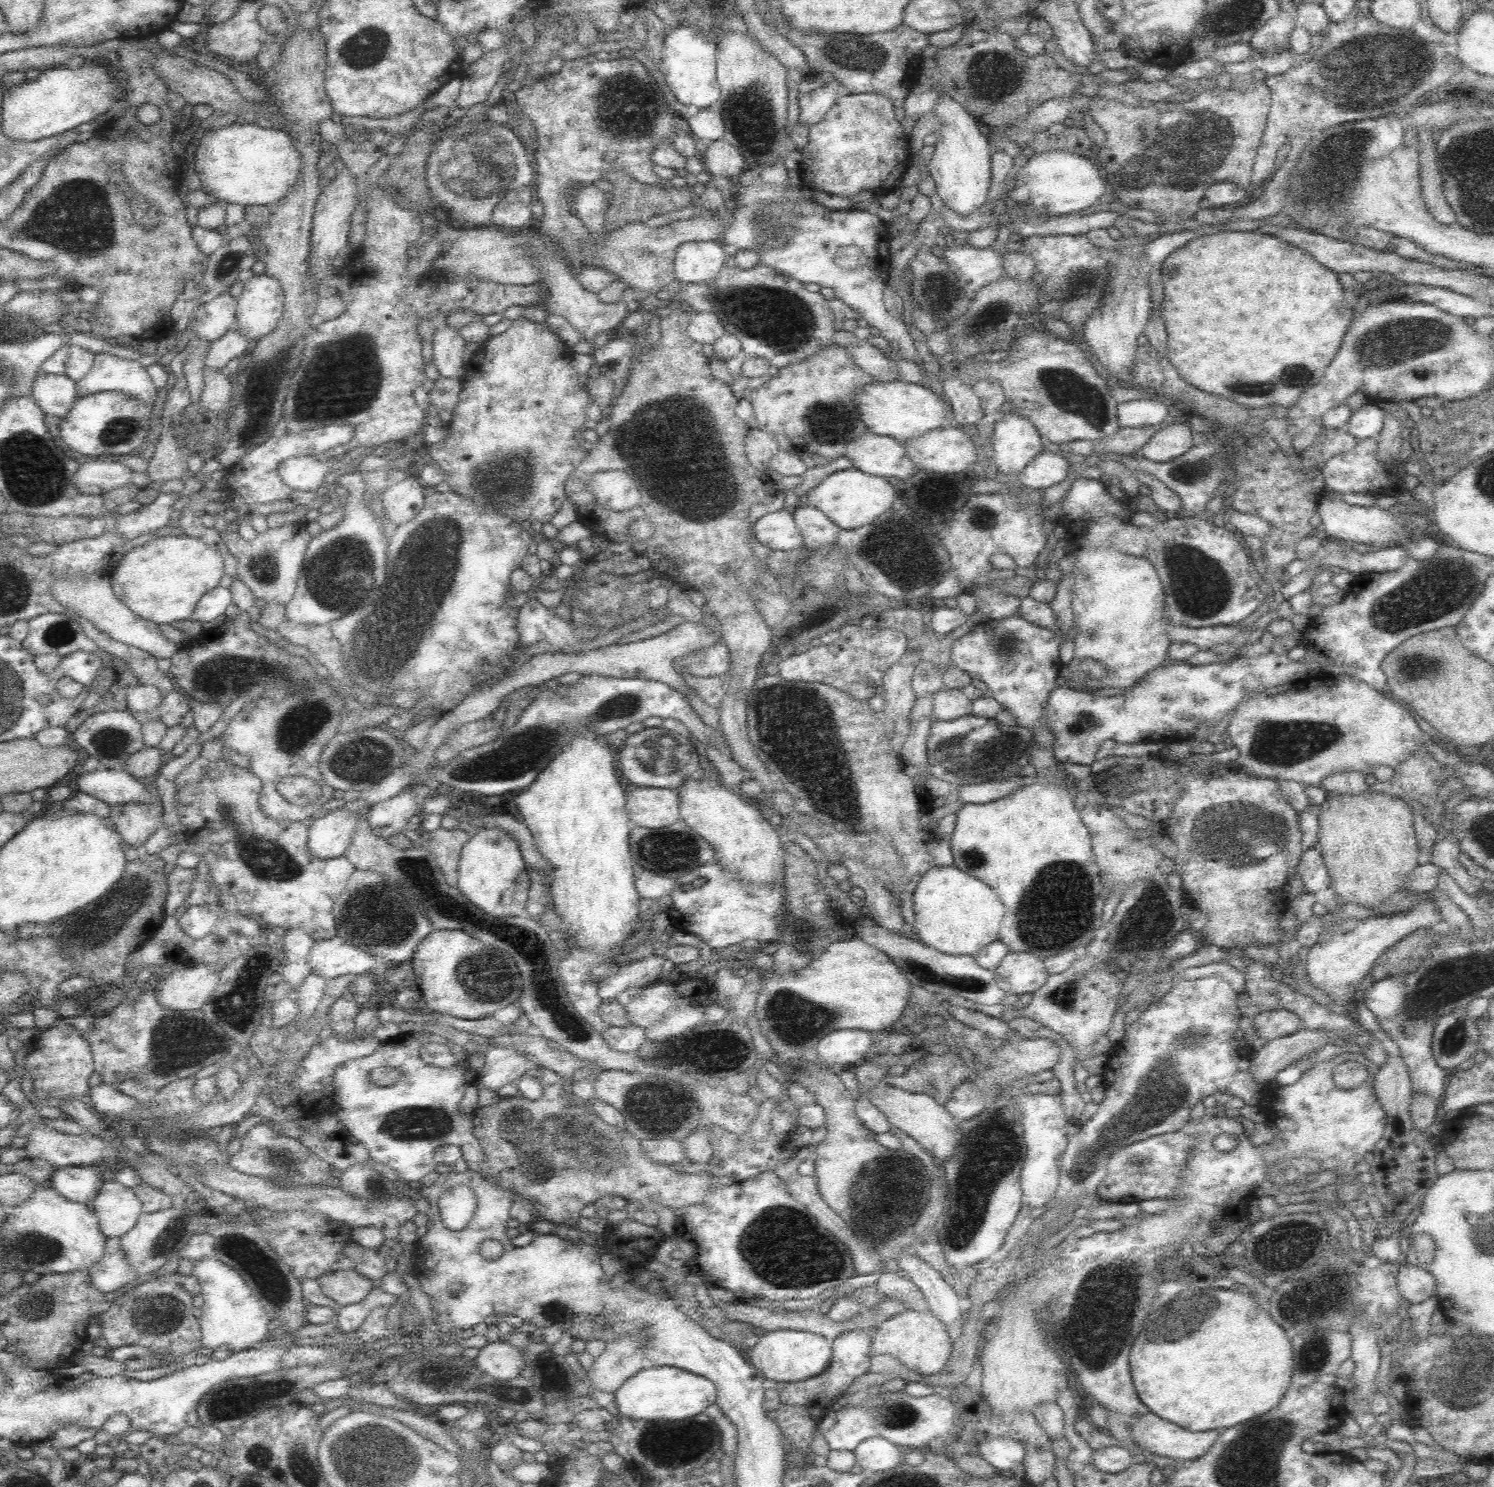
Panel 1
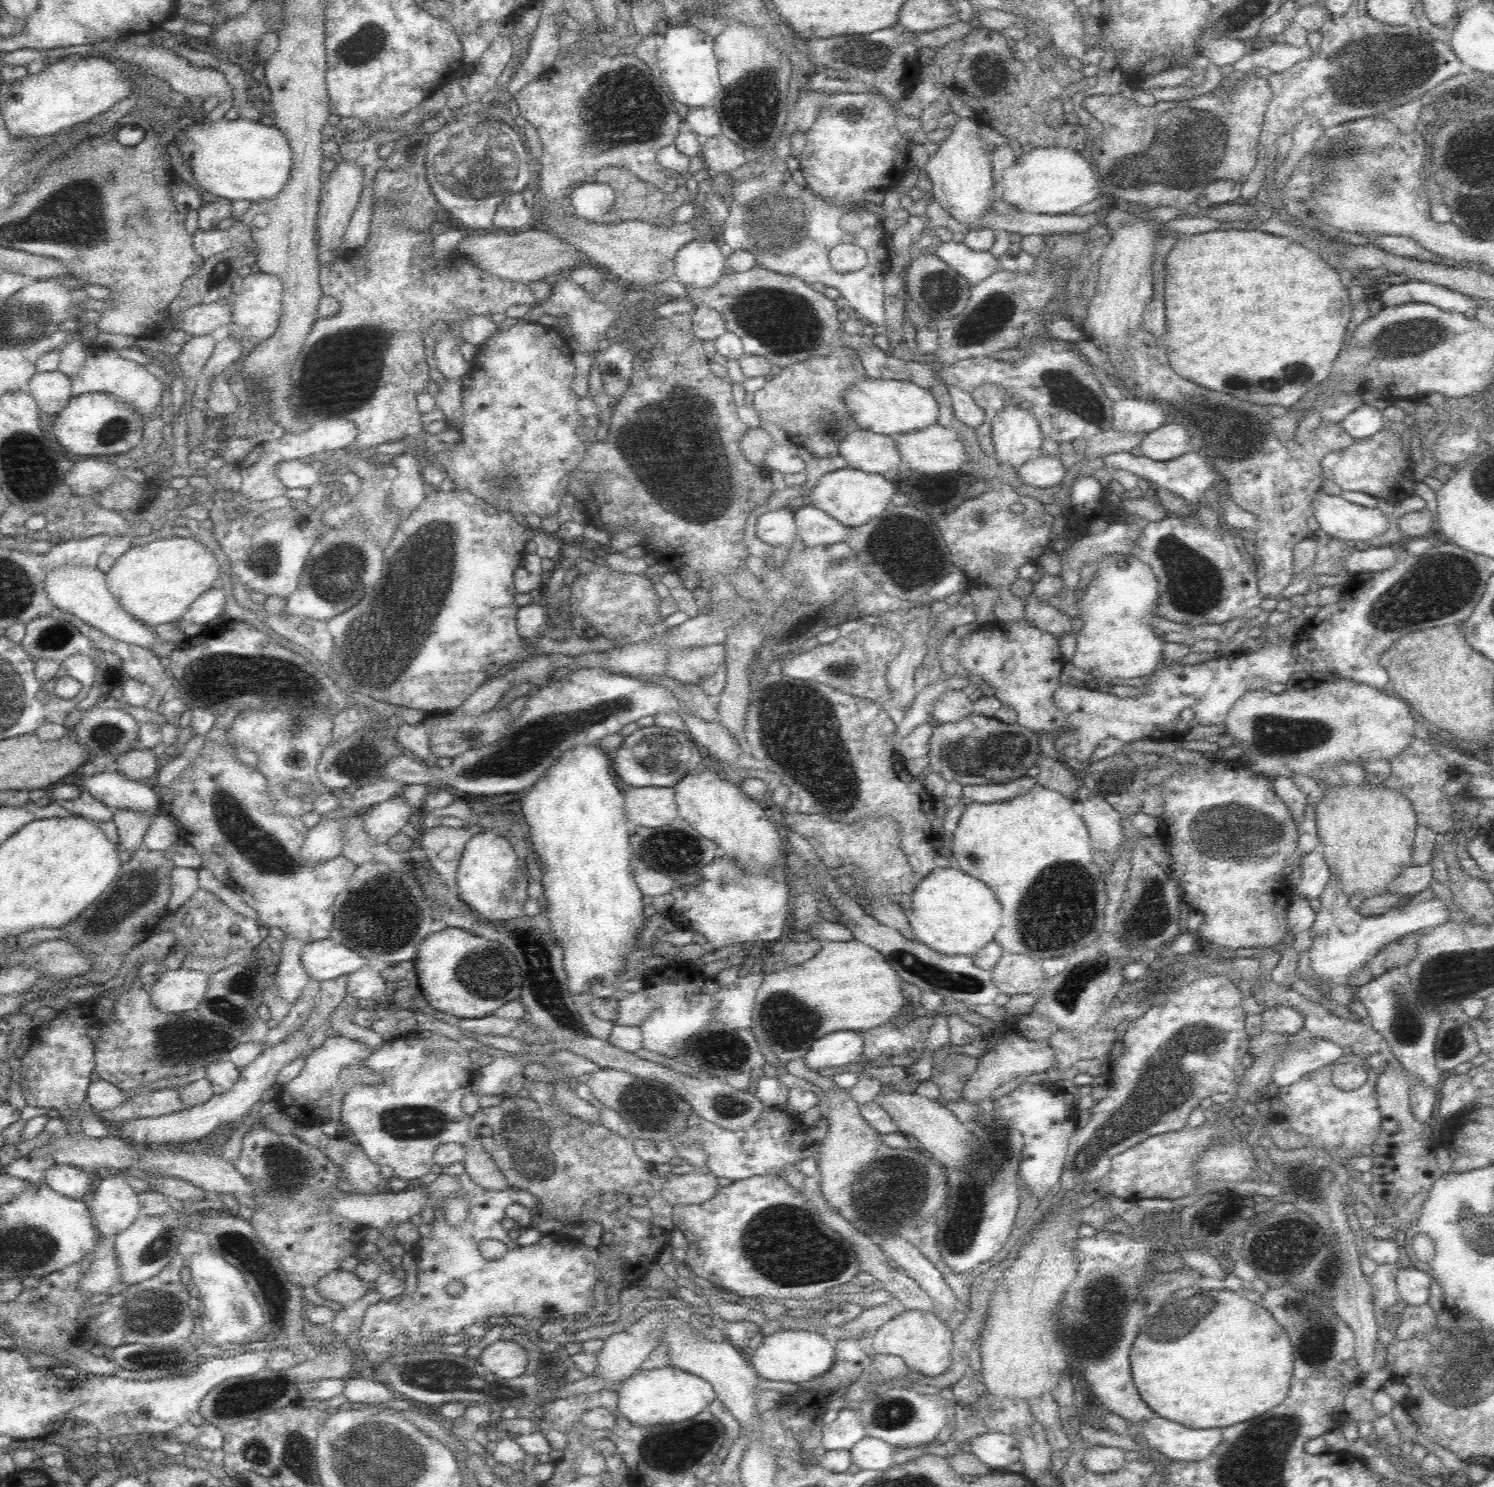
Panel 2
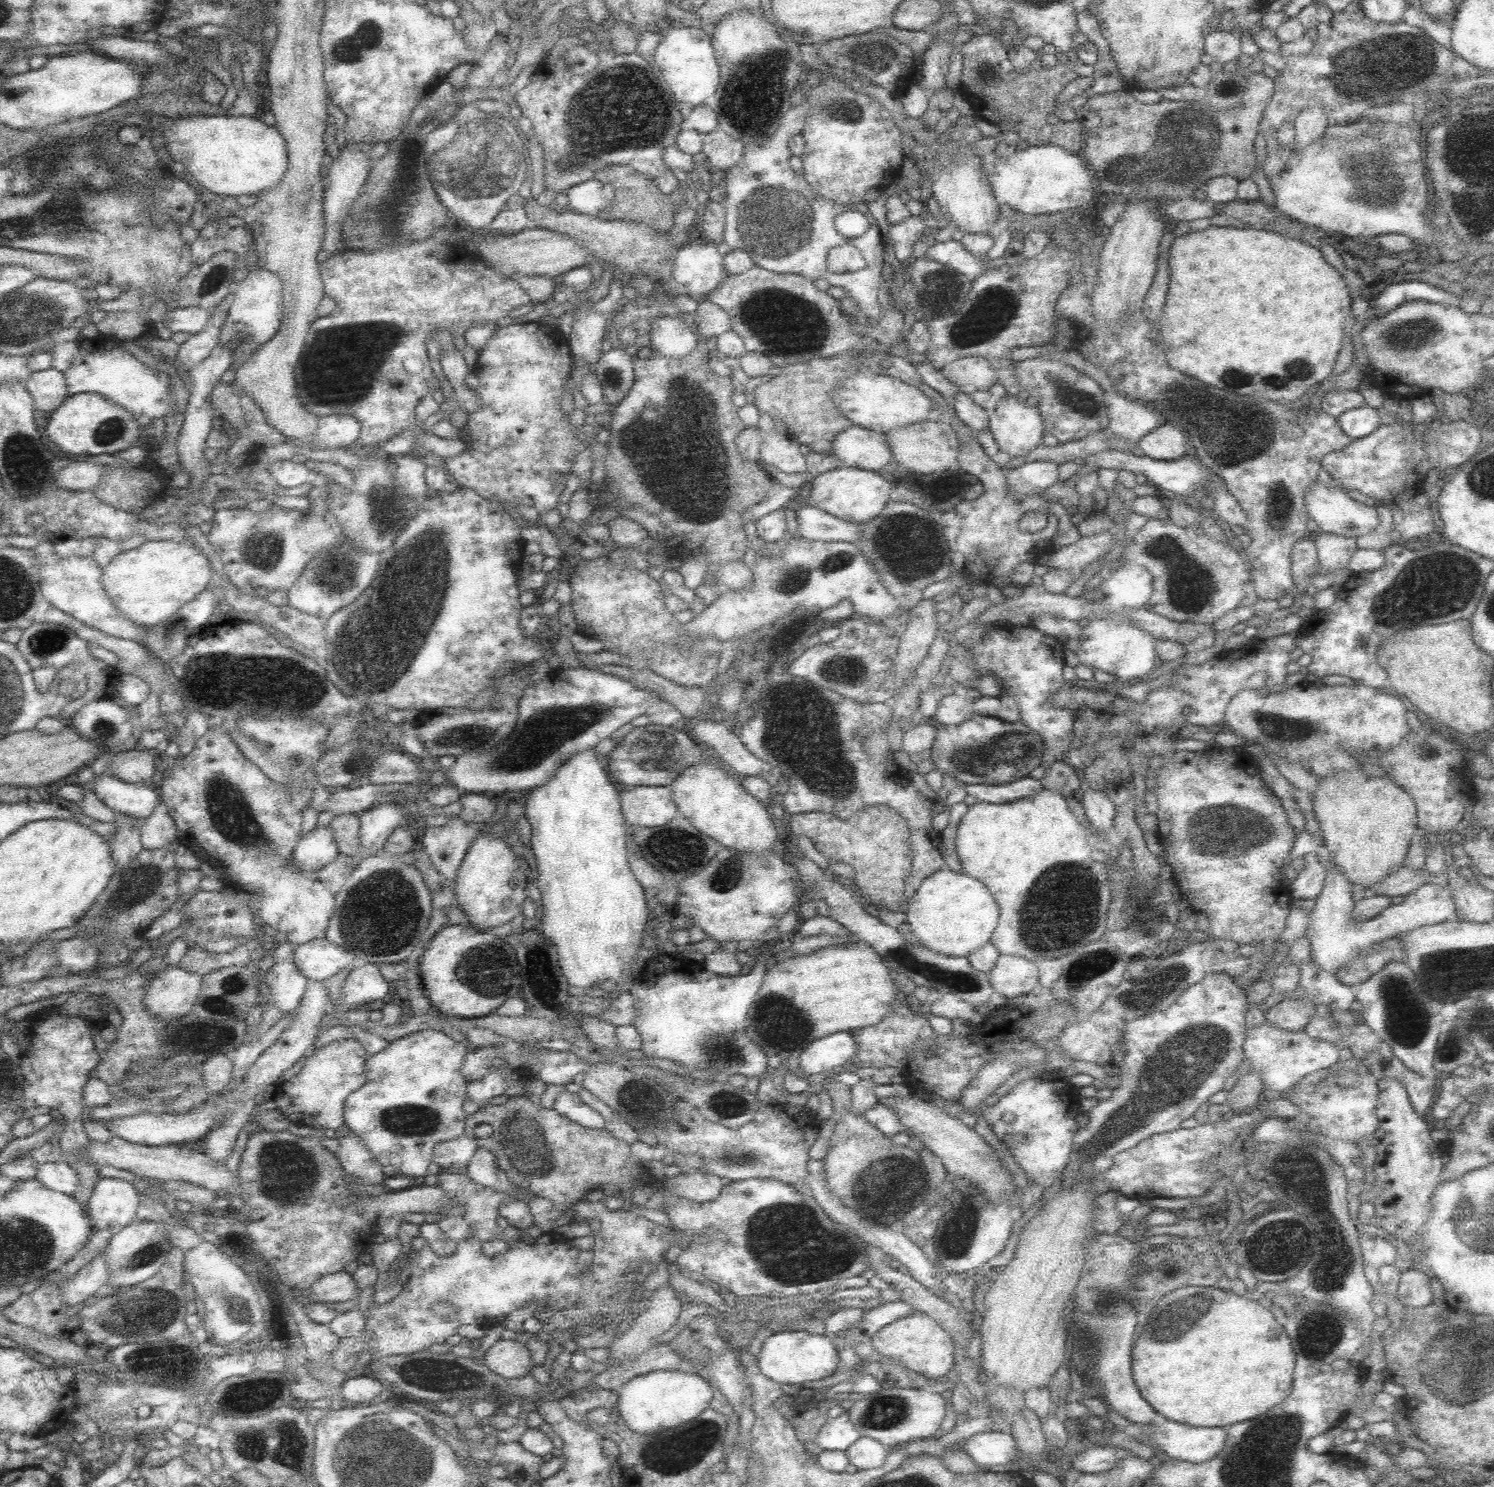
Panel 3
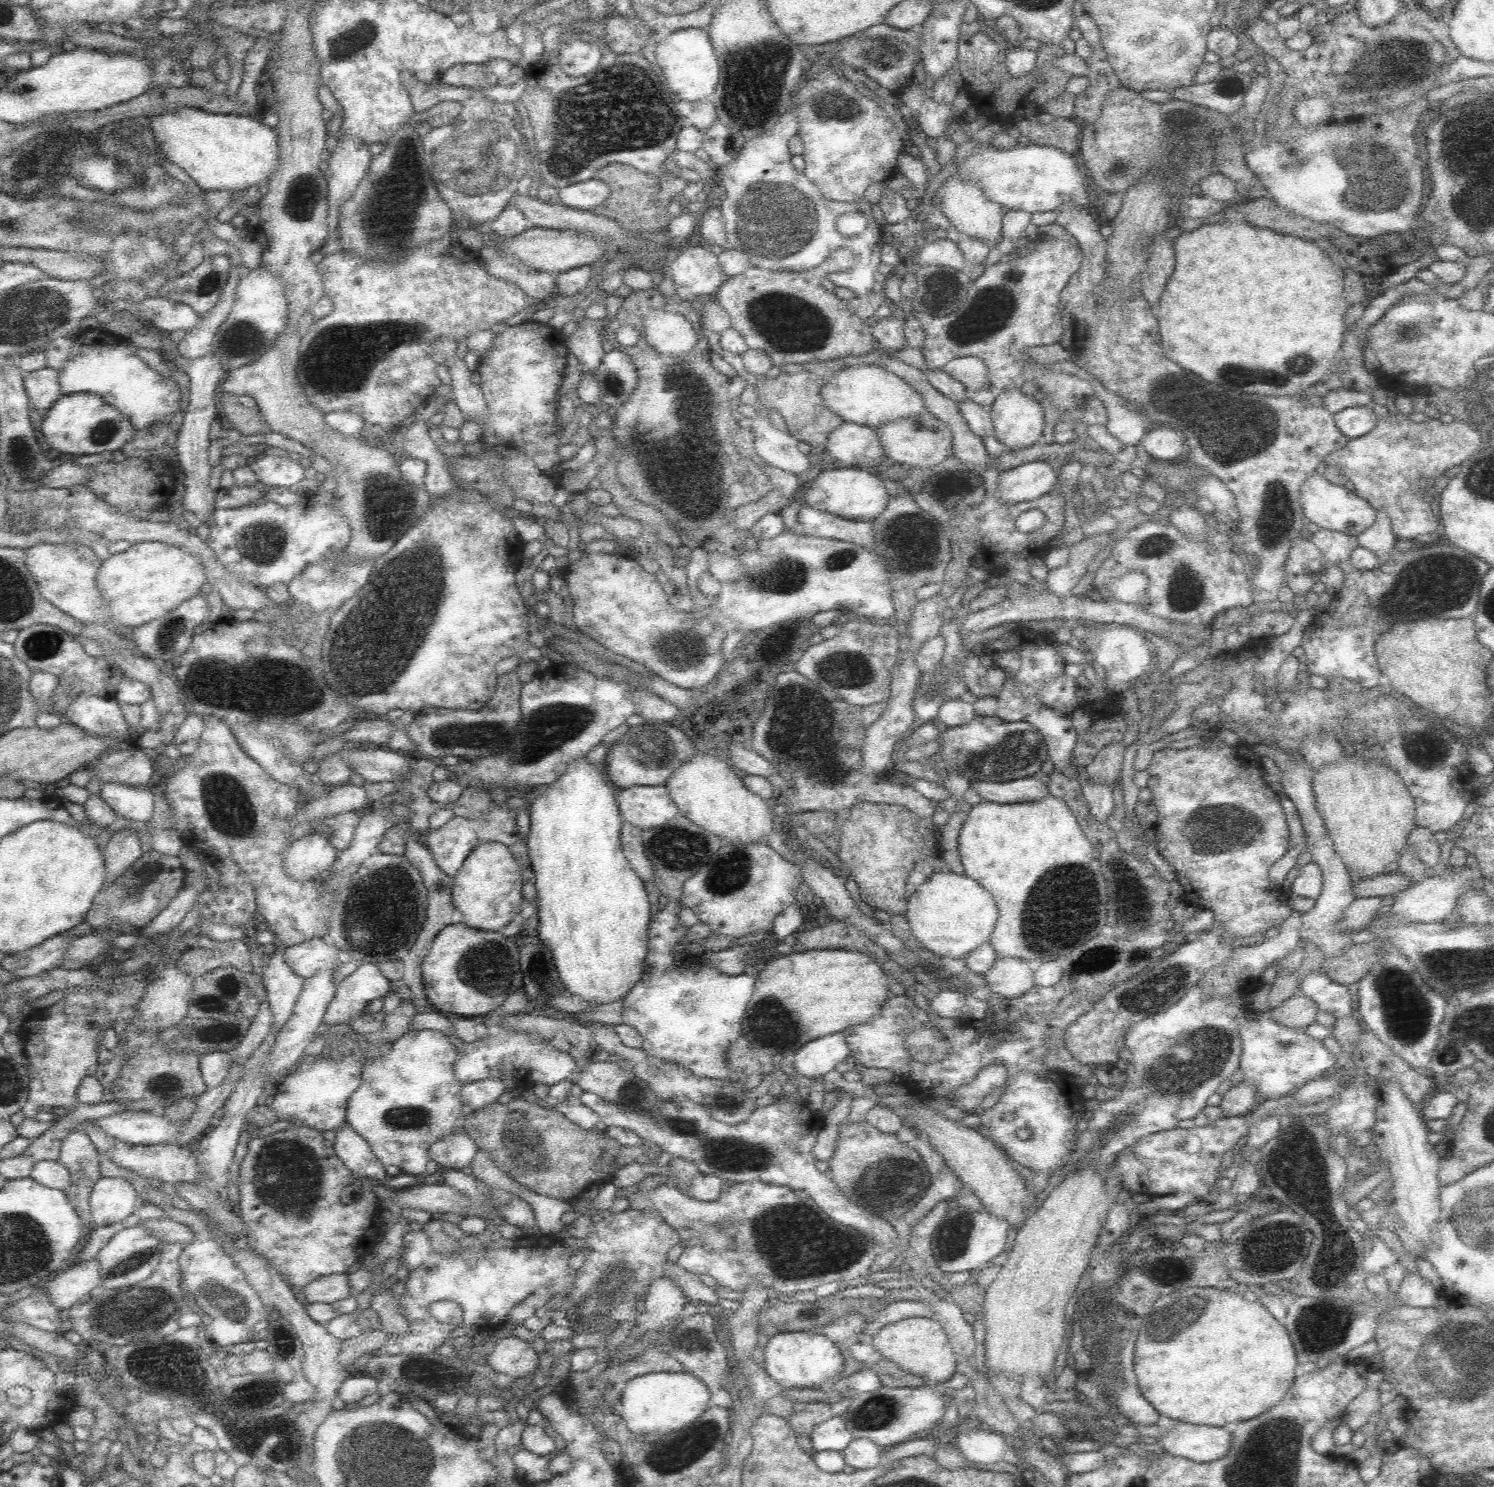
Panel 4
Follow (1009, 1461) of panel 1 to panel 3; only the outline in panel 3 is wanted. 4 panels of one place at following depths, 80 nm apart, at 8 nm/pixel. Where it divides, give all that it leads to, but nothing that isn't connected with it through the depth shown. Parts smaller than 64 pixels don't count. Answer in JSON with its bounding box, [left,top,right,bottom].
[964,1431,1019,1467]

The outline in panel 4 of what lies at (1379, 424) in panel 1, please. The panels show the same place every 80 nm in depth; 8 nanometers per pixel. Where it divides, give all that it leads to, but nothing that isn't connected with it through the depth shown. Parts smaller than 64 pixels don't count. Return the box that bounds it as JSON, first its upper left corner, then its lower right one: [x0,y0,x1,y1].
[1333,405,1379,439]

